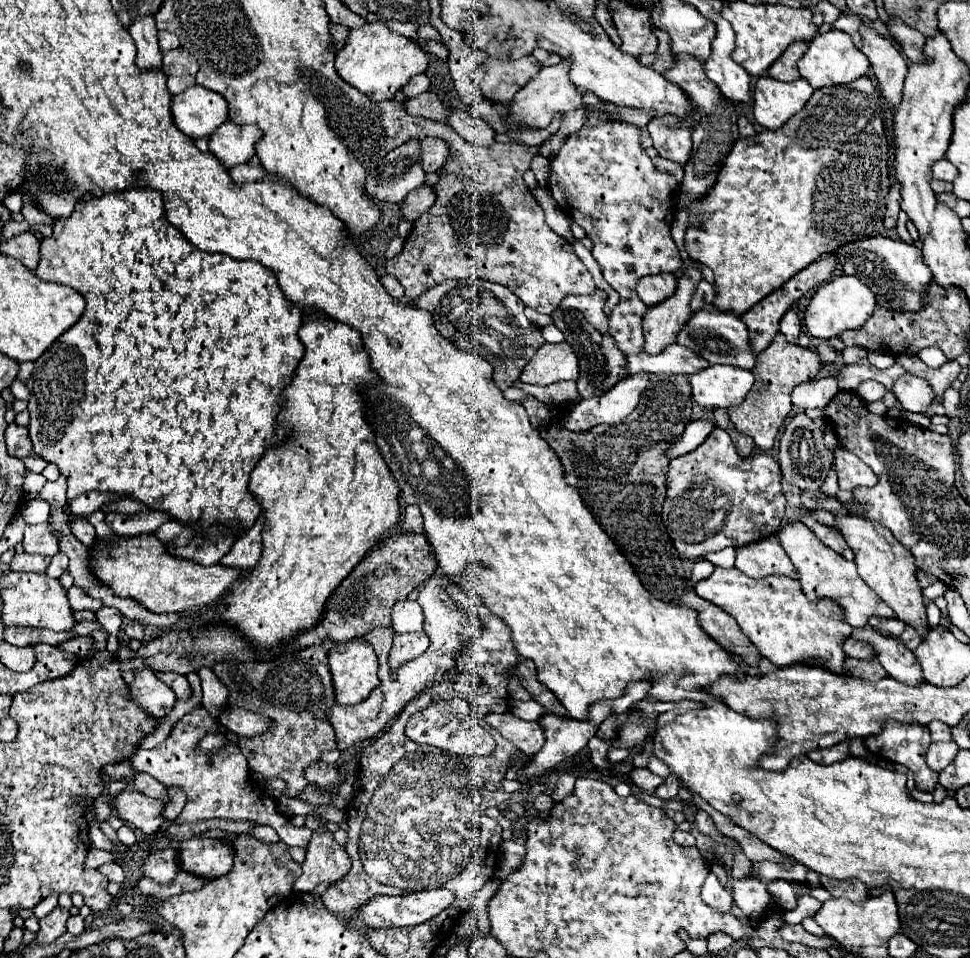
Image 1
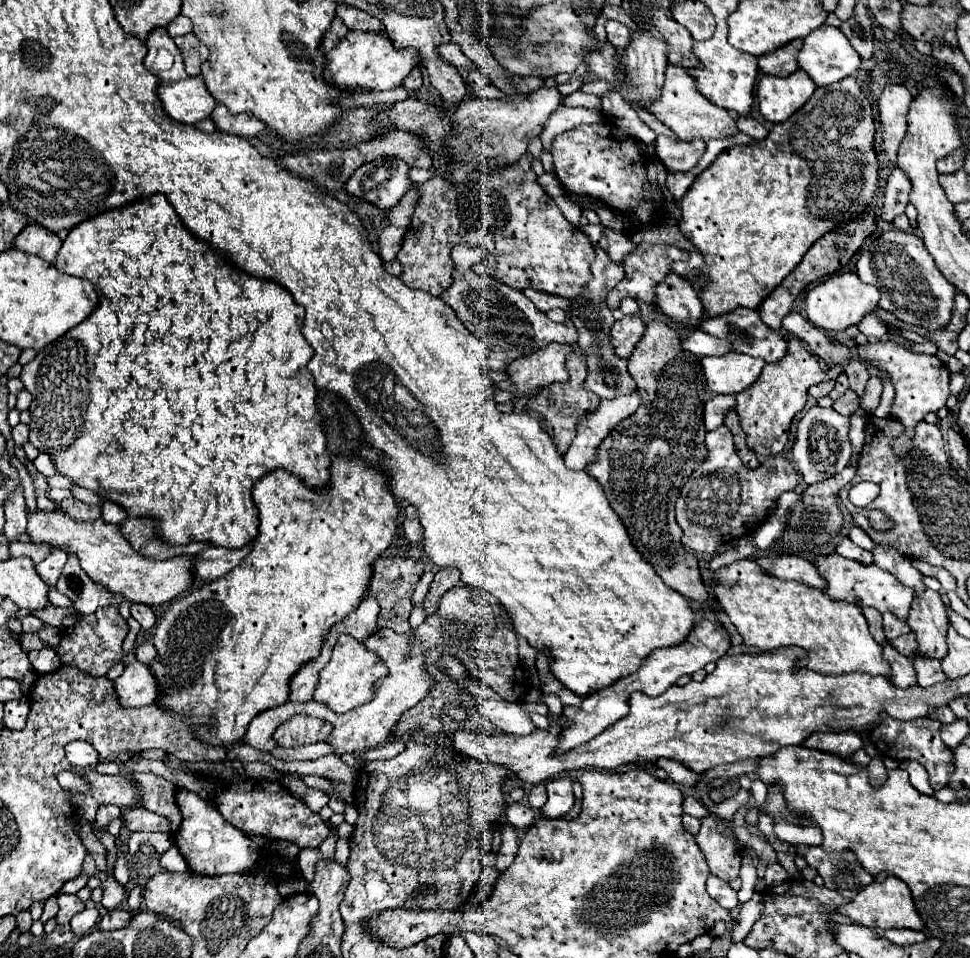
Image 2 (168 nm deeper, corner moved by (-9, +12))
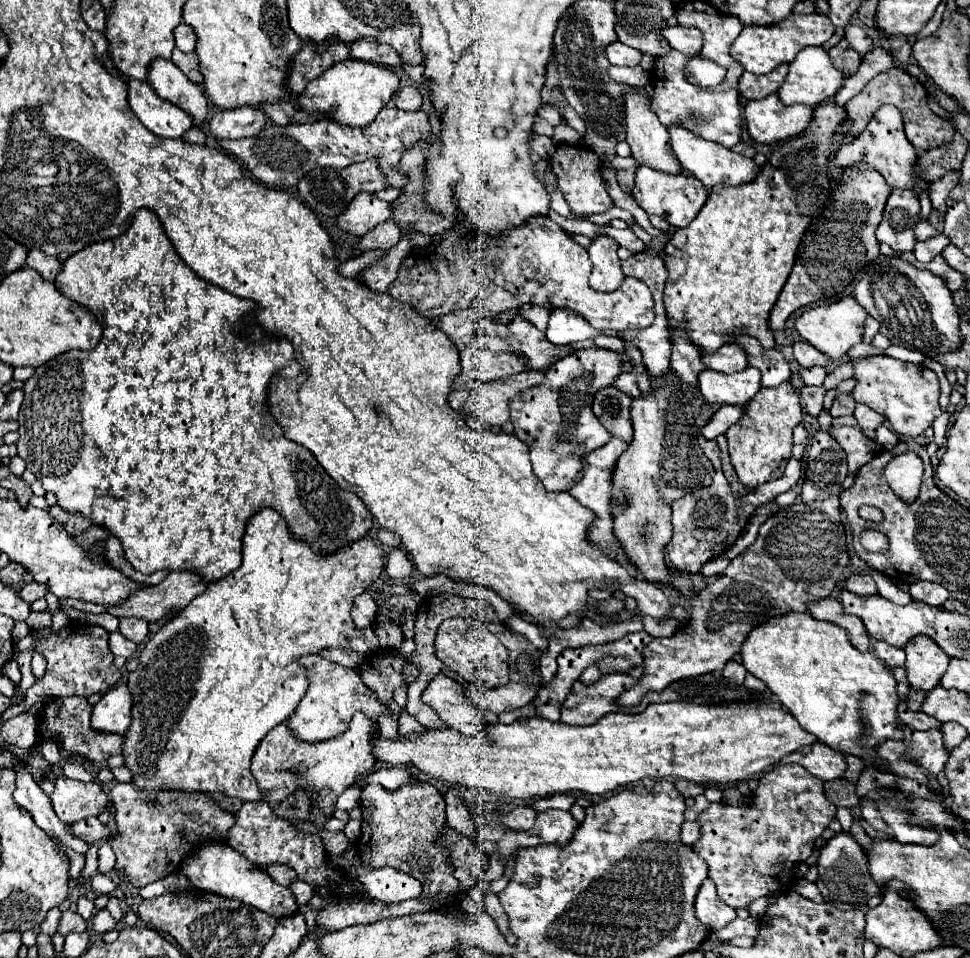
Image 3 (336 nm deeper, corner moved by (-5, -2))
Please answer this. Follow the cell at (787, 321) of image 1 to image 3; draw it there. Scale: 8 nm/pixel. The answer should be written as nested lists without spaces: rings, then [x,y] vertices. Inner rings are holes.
[[[797,342],[793,346],[793,356],[799,362],[799,366],[803,368],[811,368],[811,366],[827,366],[827,358],[817,350],[817,348],[809,348],[805,342]]]

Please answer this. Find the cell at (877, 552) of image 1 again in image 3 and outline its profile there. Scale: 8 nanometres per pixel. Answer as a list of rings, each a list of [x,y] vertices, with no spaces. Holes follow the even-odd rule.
[[[917,636],[915,640],[911,640],[905,652],[907,652],[905,670],[909,686],[913,690],[923,692],[933,690],[941,682],[941,676],[945,674],[951,662],[949,656],[933,640],[927,640],[925,636]]]

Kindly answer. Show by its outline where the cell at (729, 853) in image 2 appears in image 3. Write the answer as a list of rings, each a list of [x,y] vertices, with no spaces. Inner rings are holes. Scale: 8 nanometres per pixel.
[[[779,764],[759,778],[759,786],[749,804],[729,806],[725,802],[717,802],[699,816],[701,838],[693,844],[693,852],[707,862],[709,878],[715,882],[719,898],[731,908],[749,908],[749,904],[761,896],[779,896],[791,888],[793,868],[811,856],[815,840],[835,818],[835,812],[837,808],[833,804],[829,806],[819,778],[811,776],[799,764]]]

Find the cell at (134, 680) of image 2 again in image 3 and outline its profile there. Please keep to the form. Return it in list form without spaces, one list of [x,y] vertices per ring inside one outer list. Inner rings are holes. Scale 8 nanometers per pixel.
[[[115,686],[107,690],[91,710],[91,728],[95,732],[123,734],[131,724],[131,694],[127,686]]]

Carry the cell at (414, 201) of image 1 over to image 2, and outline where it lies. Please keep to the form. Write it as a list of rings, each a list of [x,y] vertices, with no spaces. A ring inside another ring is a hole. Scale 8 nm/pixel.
[[[413,188],[413,190],[409,190],[409,192],[399,200],[399,204],[397,204],[395,208],[391,208],[391,212],[389,212],[391,224],[393,224],[393,226],[401,226],[401,228],[409,228],[411,216],[413,216],[413,210],[415,210],[417,202],[419,202],[419,190]]]

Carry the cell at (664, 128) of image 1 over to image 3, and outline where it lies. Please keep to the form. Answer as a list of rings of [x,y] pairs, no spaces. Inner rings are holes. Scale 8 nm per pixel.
[[[643,166],[637,168],[635,188],[631,190],[631,196],[635,198],[635,202],[647,214],[655,214],[677,228],[685,228],[697,216],[697,212],[703,208],[703,204],[707,200],[707,194],[709,194],[709,190],[693,176],[667,176],[665,172],[655,172],[655,170],[643,168]]]

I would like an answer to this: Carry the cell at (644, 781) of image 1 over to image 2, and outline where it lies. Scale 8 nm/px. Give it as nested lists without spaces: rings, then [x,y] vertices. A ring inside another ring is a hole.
[[[659,758],[659,760],[655,762],[655,766],[661,768],[661,770],[665,770],[667,776],[669,776],[673,782],[677,782],[677,784],[695,786],[697,780],[699,780],[699,776],[697,776],[695,772],[687,770],[687,768],[685,768],[683,764],[679,764],[679,762],[671,762],[669,758]]]

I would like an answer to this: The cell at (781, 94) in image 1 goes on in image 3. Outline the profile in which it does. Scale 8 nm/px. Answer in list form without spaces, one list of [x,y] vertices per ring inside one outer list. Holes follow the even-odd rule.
[[[771,94],[761,100],[751,100],[743,110],[747,134],[757,144],[773,144],[795,138],[803,134],[813,120],[813,108],[803,104],[785,106],[777,98],[777,94]]]

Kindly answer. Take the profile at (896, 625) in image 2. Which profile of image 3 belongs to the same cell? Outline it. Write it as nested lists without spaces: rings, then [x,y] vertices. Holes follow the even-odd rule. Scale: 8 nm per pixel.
[[[873,642],[873,650],[877,658],[881,658],[889,668],[899,668],[905,664],[905,652],[899,648],[891,648],[889,644],[883,642]]]

